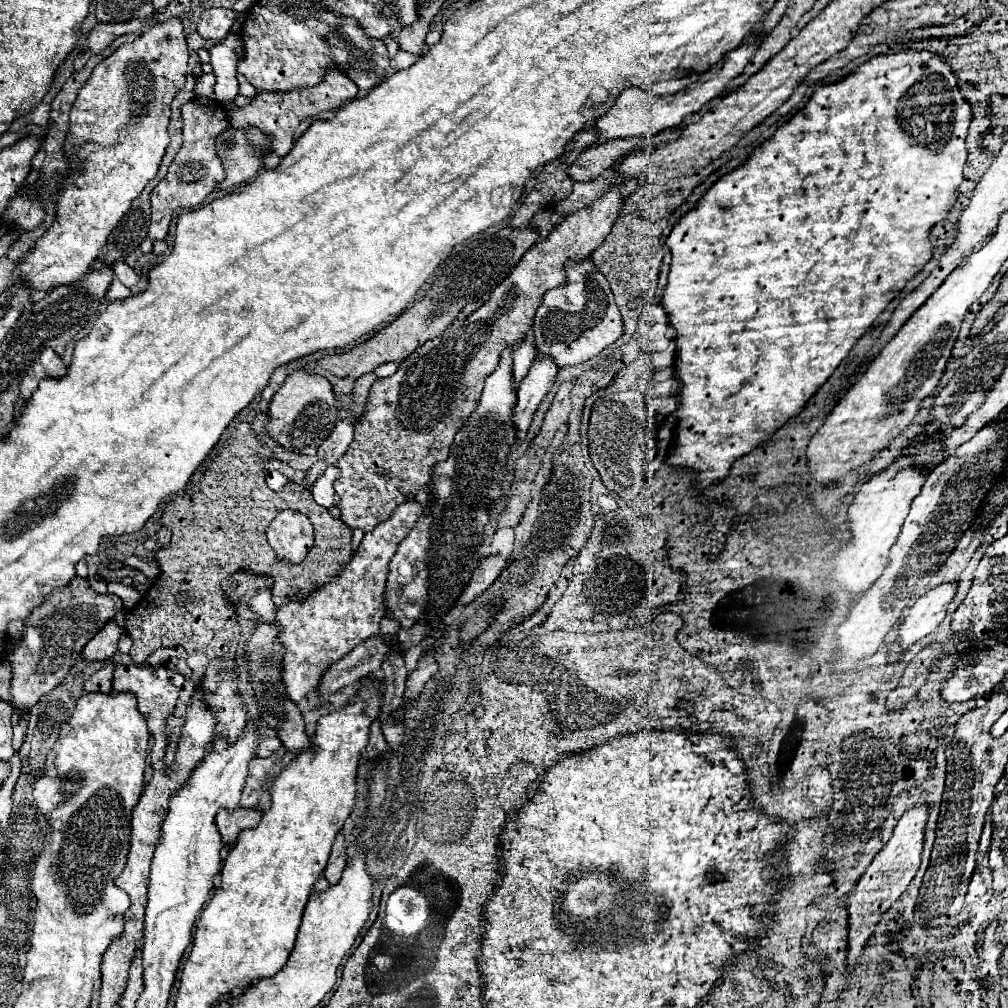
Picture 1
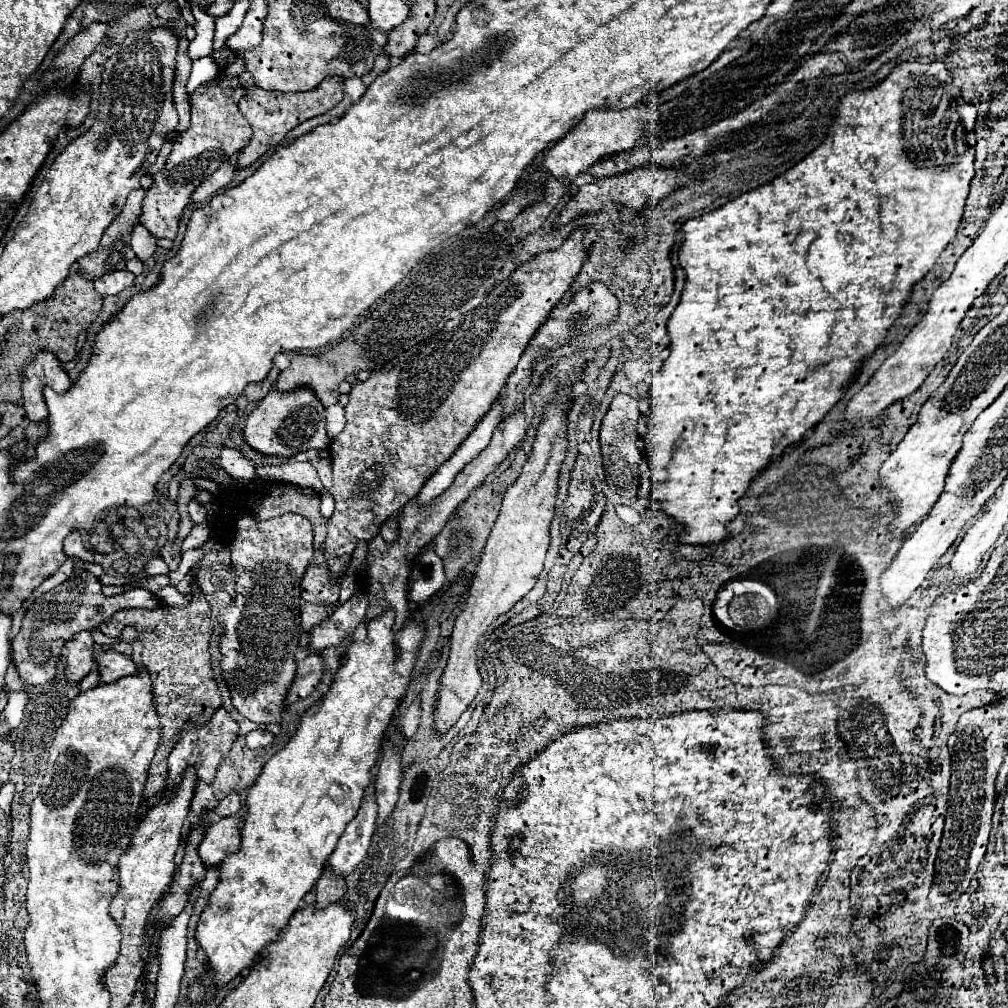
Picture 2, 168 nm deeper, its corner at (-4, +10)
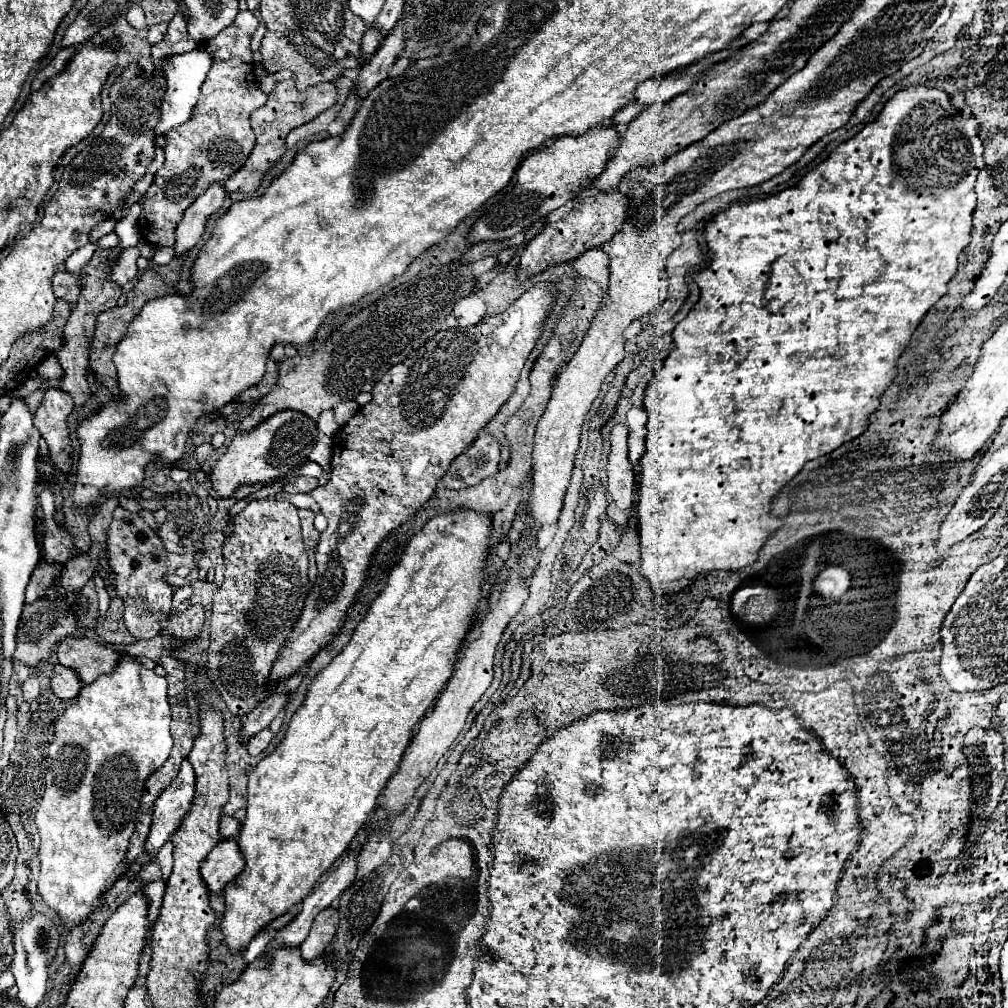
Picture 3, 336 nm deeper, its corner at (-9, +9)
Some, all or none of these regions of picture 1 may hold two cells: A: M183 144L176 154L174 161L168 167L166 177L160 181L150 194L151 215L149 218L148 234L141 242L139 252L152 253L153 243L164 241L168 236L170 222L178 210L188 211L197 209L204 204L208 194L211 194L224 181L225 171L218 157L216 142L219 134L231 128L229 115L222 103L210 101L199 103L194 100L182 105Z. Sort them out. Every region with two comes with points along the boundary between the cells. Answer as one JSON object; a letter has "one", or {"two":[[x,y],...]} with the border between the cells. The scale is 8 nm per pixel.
{"A":"one"}

